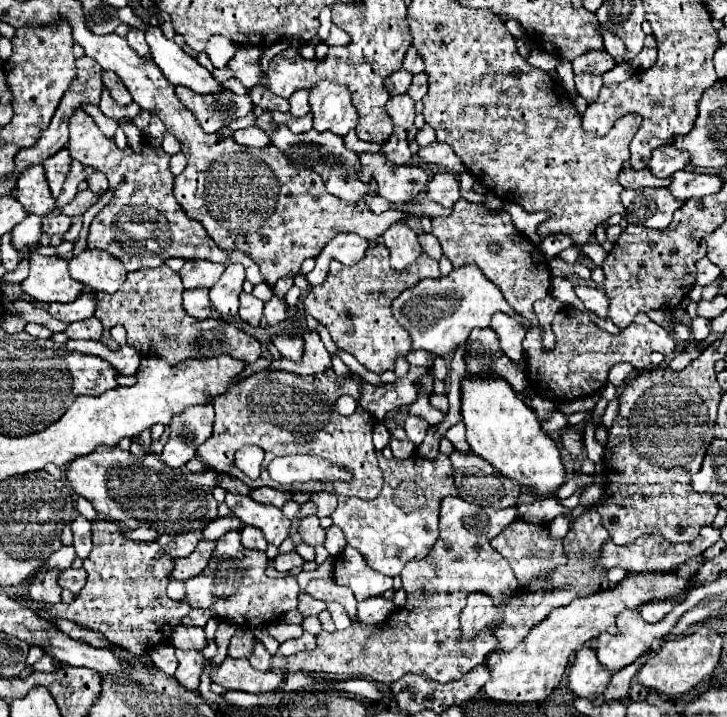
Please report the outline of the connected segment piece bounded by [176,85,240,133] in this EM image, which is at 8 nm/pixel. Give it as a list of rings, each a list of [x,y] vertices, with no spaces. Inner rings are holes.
[[[182,85],[176,87],[176,93],[180,97],[180,101],[196,115],[198,123],[202,125],[202,129],[206,133],[216,133],[222,127],[230,125],[230,115],[228,109],[240,109],[238,105],[238,95],[228,91],[222,91],[218,95],[198,95],[192,89],[186,89]],[[234,103],[234,107],[232,107]]]

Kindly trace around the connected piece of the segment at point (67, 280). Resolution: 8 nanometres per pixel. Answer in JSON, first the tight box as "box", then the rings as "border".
{"box":[20,253,84,303],"border":[[[30,253],[30,273],[28,277],[20,283],[22,291],[36,303],[70,303],[78,297],[78,293],[84,289],[78,281],[74,281],[66,269],[68,261],[56,255],[40,255],[40,253]]]}

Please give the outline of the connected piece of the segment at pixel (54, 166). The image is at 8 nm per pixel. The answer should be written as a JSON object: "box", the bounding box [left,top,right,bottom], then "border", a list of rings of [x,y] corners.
{"box":[42,149,70,197],"border":[[[62,149],[58,151],[54,157],[48,157],[42,165],[44,165],[44,173],[46,173],[46,181],[50,185],[50,191],[52,191],[52,197],[58,197],[60,191],[62,191],[62,185],[66,181],[66,175],[70,171],[70,153],[68,149]]]}

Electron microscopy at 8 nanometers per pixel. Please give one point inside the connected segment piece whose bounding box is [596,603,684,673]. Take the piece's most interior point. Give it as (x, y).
(636, 638)

